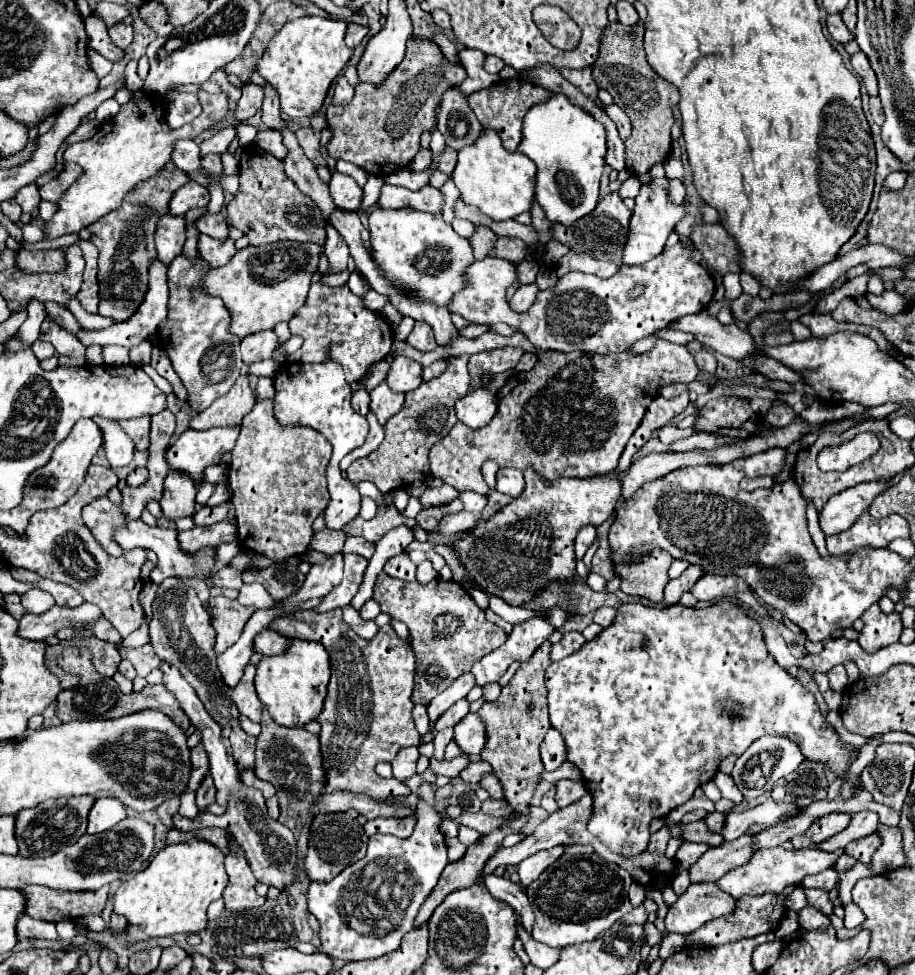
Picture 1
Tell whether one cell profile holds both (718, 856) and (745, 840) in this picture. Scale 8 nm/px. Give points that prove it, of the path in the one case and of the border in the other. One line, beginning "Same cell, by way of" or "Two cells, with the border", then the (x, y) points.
Same cell, by way of (732, 847)

